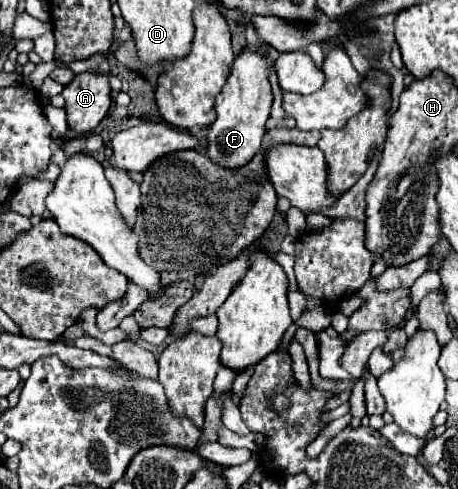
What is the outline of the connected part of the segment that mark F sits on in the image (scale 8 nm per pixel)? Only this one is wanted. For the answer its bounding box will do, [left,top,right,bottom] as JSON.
[207,47,273,169]

